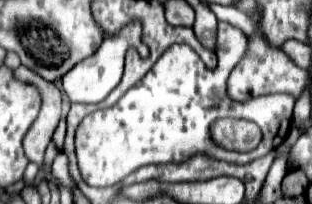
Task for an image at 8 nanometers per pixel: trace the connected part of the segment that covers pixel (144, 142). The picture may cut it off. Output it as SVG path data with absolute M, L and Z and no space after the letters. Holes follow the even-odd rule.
M219 21L217 23L217 57L219 57L219 65L217 69L209 70L203 61L199 59L197 53L191 51L191 47L187 45L171 45L153 65L151 70L142 78L139 85L131 87L119 101L117 105L109 107L109 109L99 109L91 115L85 117L85 121L77 127L75 133L75 153L77 153L77 165L81 171L81 177L87 185L91 187L109 187L115 185L119 181L123 181L127 177L127 173L143 167L143 165L151 165L151 163L183 163L195 155L205 155L211 157L215 161L227 161L227 163L239 163L245 165L257 157L267 155L271 149L277 149L289 129L291 129L291 115L293 115L293 105L295 99L289 95L267 95L267 97L255 97L249 101L233 101L227 95L227 77L233 71L233 67L239 63L239 59L245 55L247 51L247 35L243 31L239 31L237 27L233 27L231 23ZM219 117L233 117L233 119L247 119L253 121L261 127L263 131L263 141L261 145L251 151L251 153L235 153L235 151L225 151L219 149L217 145L211 143L209 137L209 125L219 119Z

